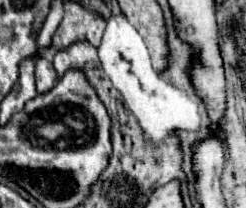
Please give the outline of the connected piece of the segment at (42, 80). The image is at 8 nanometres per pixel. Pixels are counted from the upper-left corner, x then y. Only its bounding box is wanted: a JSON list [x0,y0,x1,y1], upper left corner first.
[35,59,57,93]

